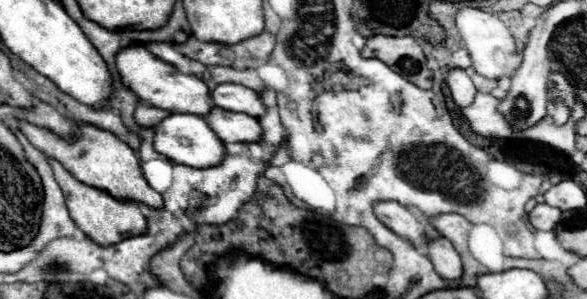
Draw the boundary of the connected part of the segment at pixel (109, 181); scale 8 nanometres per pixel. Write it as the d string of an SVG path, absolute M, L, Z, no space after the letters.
M19 122L19 126L21 126L21 132L37 150L41 150L47 158L55 158L57 162L61 162L63 168L69 170L79 182L99 188L123 202L141 202L141 204L147 204L149 208L163 208L161 194L155 192L143 178L141 162L137 154L111 132L85 124L85 126L79 126L81 138L69 142L69 140L59 140L59 136L55 136L53 132L43 132L43 128L35 128L33 124Z

